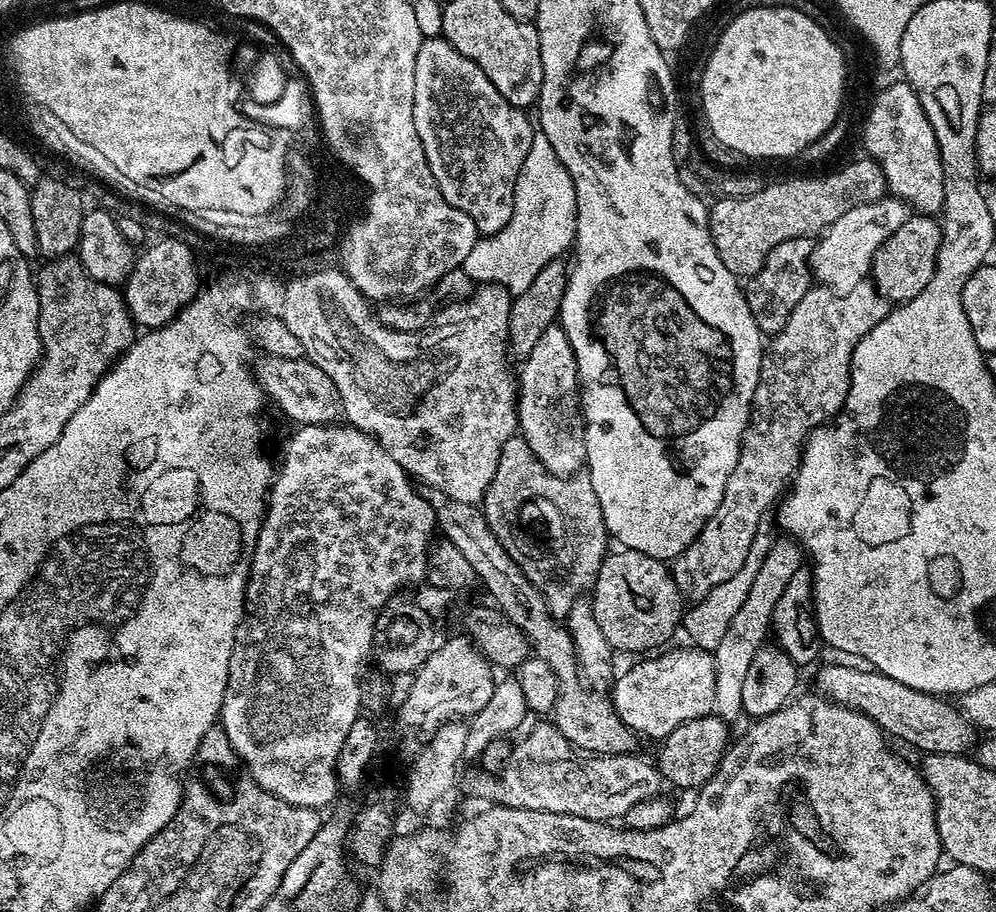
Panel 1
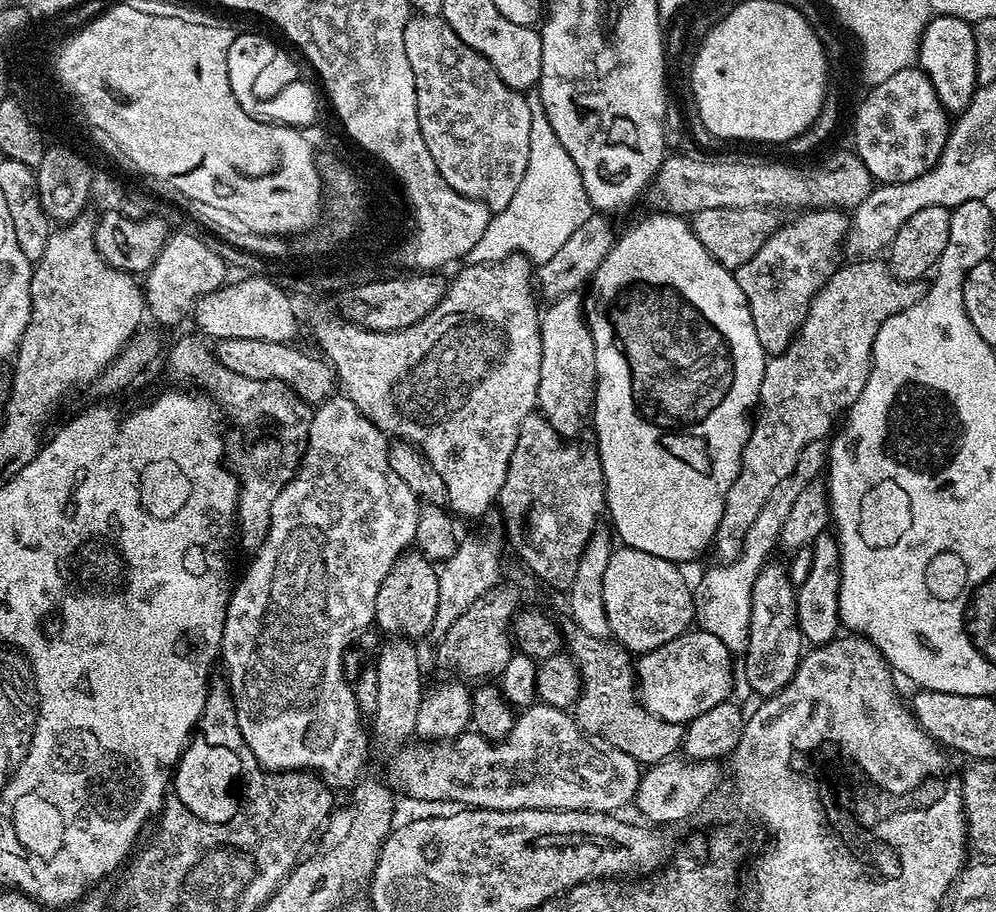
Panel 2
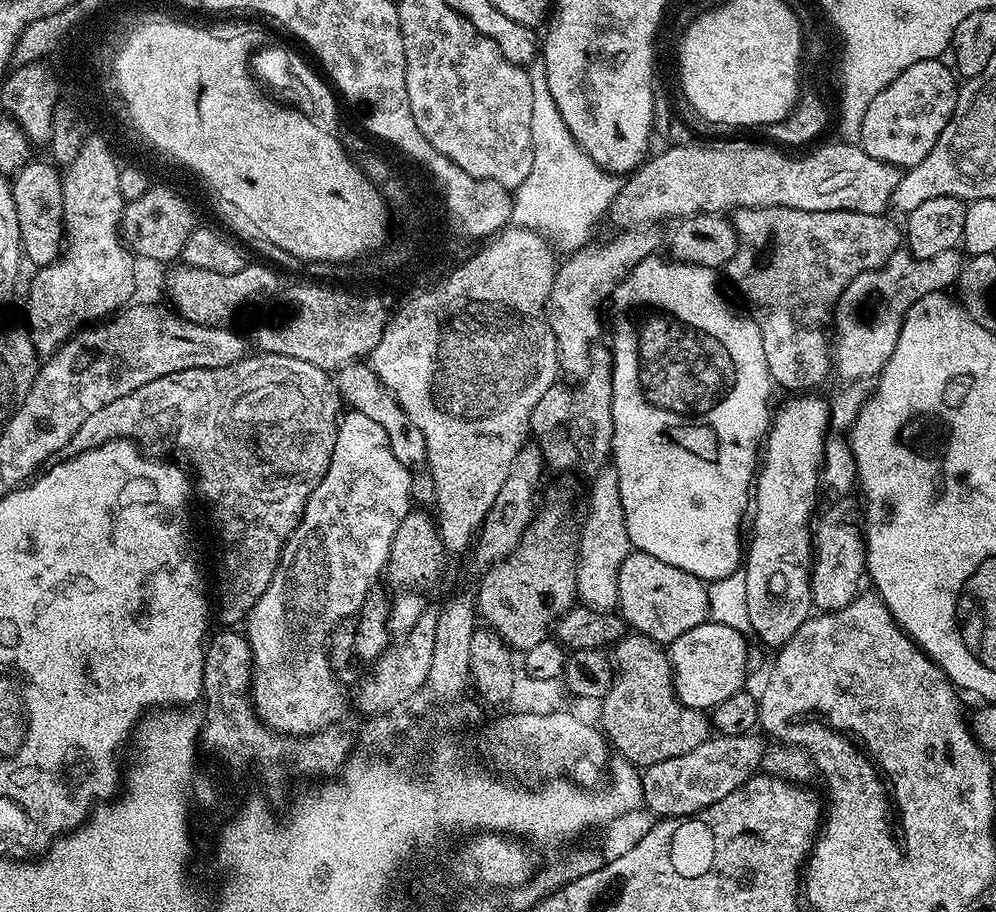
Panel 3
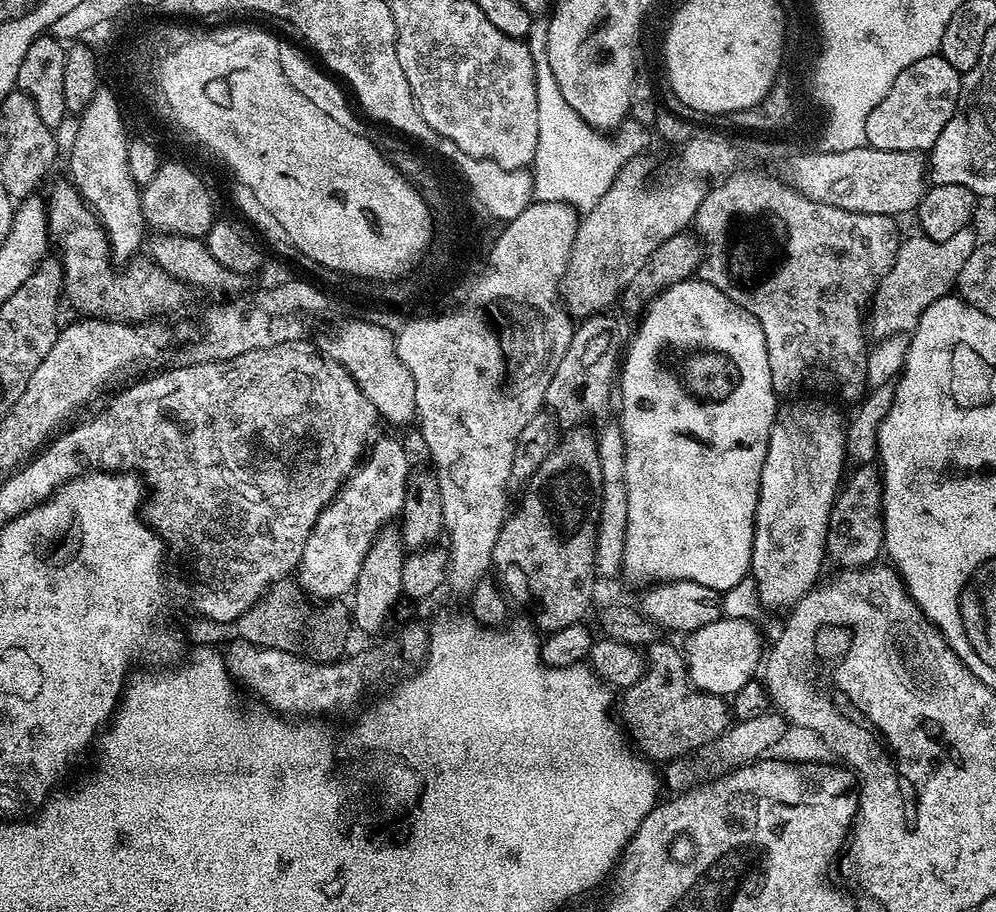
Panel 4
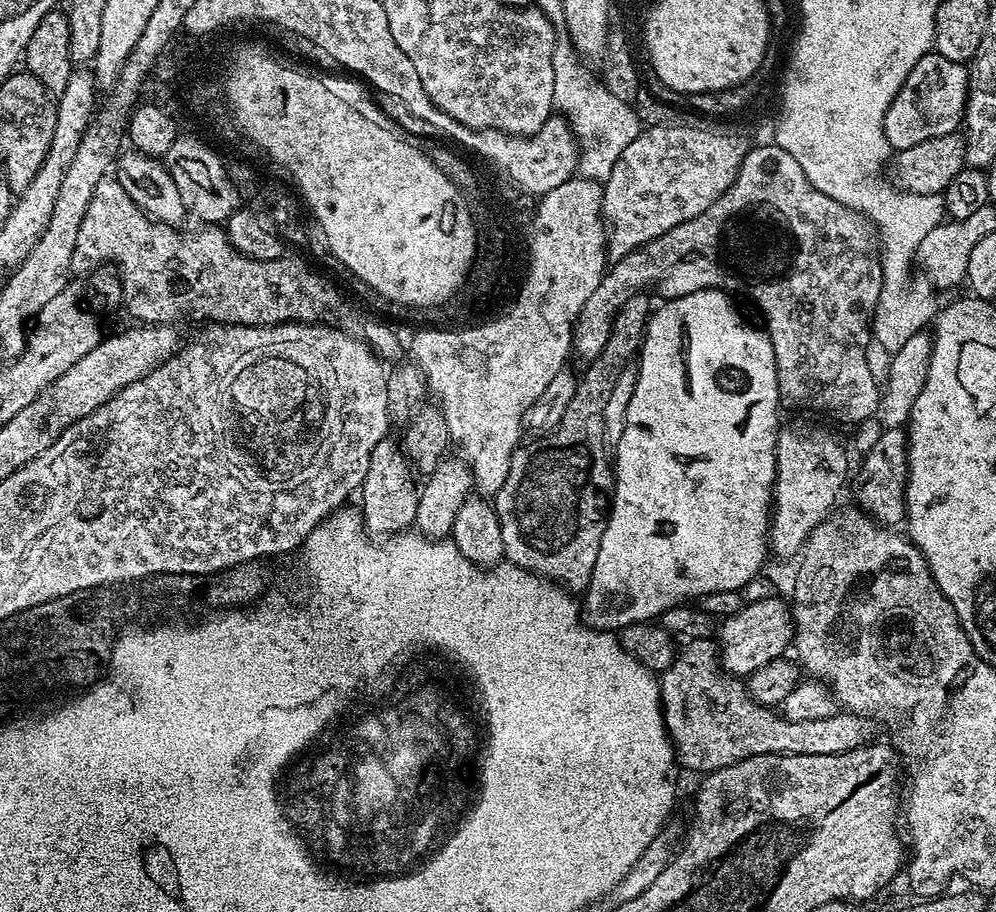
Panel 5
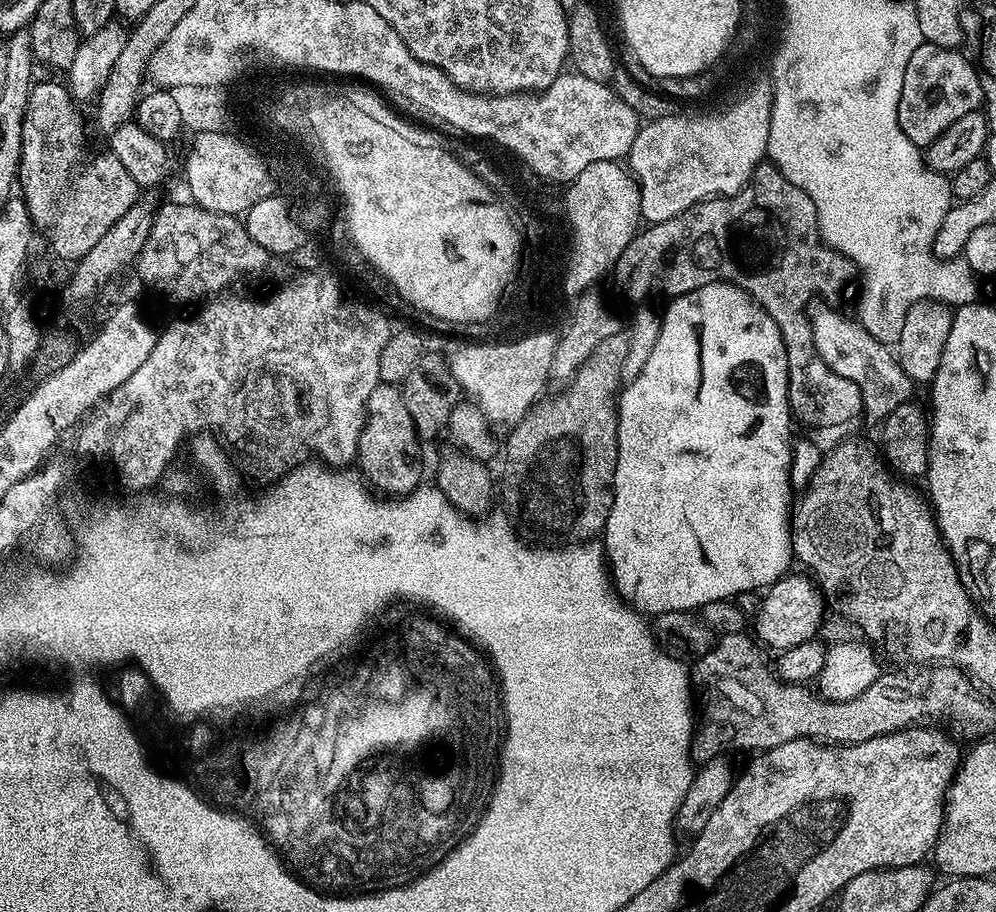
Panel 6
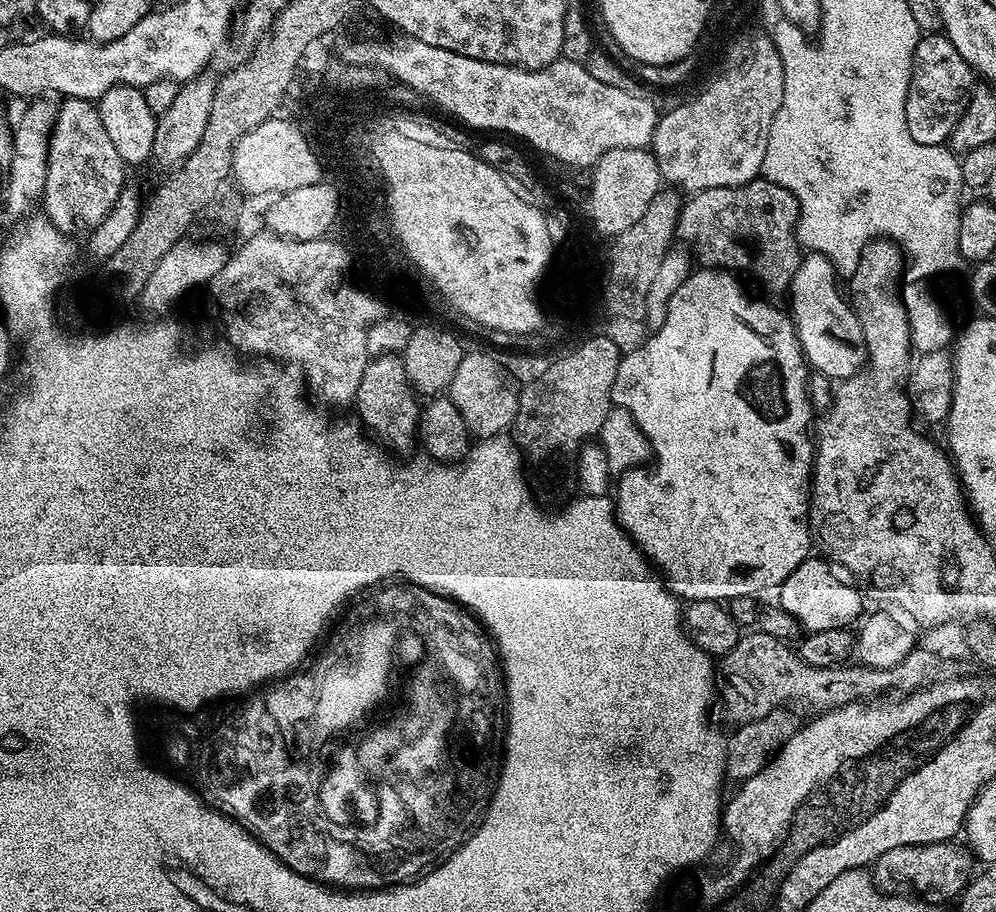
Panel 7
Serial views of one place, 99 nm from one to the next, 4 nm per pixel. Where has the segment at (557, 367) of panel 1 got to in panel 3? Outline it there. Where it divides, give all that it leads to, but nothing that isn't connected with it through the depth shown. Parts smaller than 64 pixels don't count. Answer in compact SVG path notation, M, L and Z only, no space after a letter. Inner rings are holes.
M620 230L613 240L604 240L601 244L589 243L579 252L571 253L568 260L556 269L556 277L548 300L544 304L544 319L548 321L550 330L556 339L556 349L560 355L560 368L568 371L572 378L579 378L590 367L590 353L597 343L596 335L600 332L600 303L611 297L612 292L634 270L639 269L640 263L656 248L656 240L648 230Z

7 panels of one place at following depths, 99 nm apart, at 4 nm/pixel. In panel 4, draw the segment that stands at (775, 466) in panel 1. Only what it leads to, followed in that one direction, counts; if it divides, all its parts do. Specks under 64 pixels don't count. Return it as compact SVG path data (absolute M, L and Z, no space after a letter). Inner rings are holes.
M971 227L958 230L958 234L946 238L946 242L934 242L929 236L923 234L915 235L909 240L908 237L901 239L900 249L894 258L894 266L886 274L884 281L878 285L876 291L871 293L870 308L872 304L872 313L869 315L867 313L866 324L871 335L873 332L876 338L911 333L922 310L926 310L926 306L930 306L930 302L949 295L955 289L958 274L962 274L962 266L966 262L966 258L970 258L970 254L974 254L978 243L977 233Z

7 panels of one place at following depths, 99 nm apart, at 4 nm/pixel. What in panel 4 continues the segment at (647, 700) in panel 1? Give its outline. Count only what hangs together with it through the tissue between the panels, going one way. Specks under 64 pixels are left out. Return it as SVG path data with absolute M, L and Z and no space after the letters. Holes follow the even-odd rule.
M725 615L723 619L691 633L687 637L686 659L688 677L693 684L704 692L730 698L735 692L742 690L746 682L753 680L761 667L762 653L766 648L756 626L751 620L739 620L738 617Z

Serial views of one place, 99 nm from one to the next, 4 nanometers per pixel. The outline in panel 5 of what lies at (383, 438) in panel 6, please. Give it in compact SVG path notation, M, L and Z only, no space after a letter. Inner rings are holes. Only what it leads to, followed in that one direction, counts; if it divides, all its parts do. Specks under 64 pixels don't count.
M385 438L374 446L374 454L370 454L370 470L366 470L364 487L358 493L358 499L364 503L362 519L364 531L369 537L387 538L411 529L416 522L416 511L420 501L419 491L412 489L413 469L408 463L404 449L392 438Z

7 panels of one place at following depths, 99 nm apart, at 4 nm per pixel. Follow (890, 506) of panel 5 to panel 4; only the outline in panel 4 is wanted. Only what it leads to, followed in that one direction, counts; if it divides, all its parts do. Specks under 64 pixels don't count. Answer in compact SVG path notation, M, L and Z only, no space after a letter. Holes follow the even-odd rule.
M861 463L852 477L843 481L842 487L832 505L828 523L829 561L841 564L841 569L866 568L881 559L884 552L884 482L882 473L875 463Z

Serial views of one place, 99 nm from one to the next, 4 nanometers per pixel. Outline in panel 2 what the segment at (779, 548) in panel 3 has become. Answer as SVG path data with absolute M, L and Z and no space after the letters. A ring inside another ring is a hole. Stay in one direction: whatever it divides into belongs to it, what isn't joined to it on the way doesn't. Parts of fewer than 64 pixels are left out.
M768 562L754 579L752 609L749 620L749 646L742 655L744 676L757 692L757 697L767 698L788 685L796 673L806 641L796 622L796 588L794 580L784 573L780 564Z

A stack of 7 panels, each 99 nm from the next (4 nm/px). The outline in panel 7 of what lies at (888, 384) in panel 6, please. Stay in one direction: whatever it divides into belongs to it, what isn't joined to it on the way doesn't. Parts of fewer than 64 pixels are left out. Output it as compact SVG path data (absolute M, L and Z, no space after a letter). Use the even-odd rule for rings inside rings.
M809 251L794 270L786 293L790 319L796 326L796 337L809 369L832 382L850 379L866 364L862 326L845 293L843 296L836 289L836 276L837 268L821 252Z

